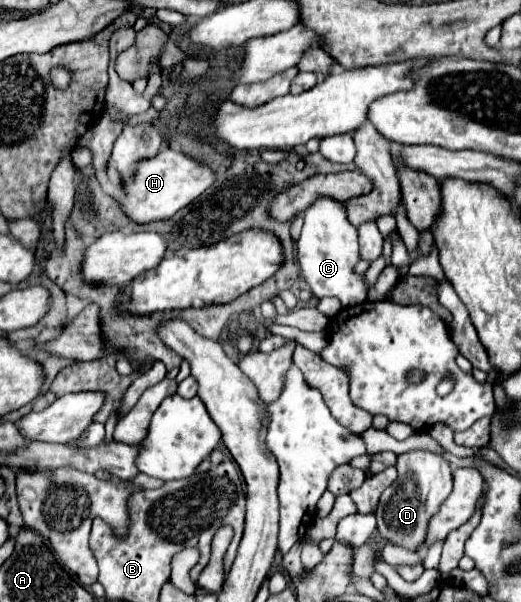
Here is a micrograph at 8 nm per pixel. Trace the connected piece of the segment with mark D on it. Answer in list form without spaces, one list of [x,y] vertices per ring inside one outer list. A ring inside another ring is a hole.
[[[410,451],[398,455],[396,469],[398,469],[398,479],[382,493],[376,509],[376,521],[378,521],[376,531],[382,539],[398,547],[418,551],[424,545],[432,515],[436,515],[440,503],[444,503],[444,499],[452,491],[452,471],[442,457],[430,451]]]

